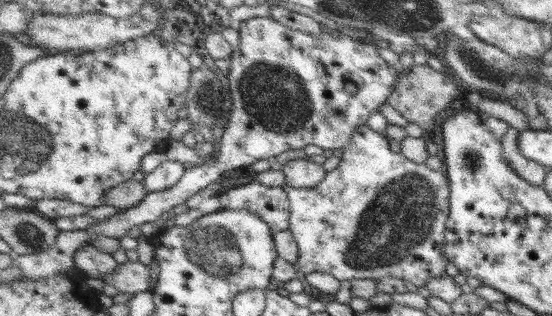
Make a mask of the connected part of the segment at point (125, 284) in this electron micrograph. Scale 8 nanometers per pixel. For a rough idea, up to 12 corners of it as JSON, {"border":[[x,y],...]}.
{"border":[[126,261],[112,274],[120,293],[150,289],[150,270]]}

